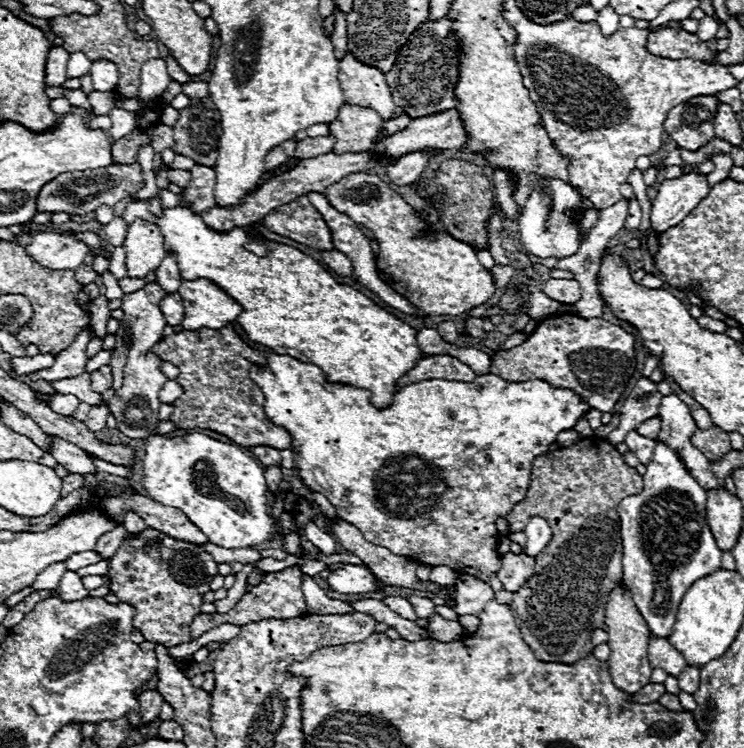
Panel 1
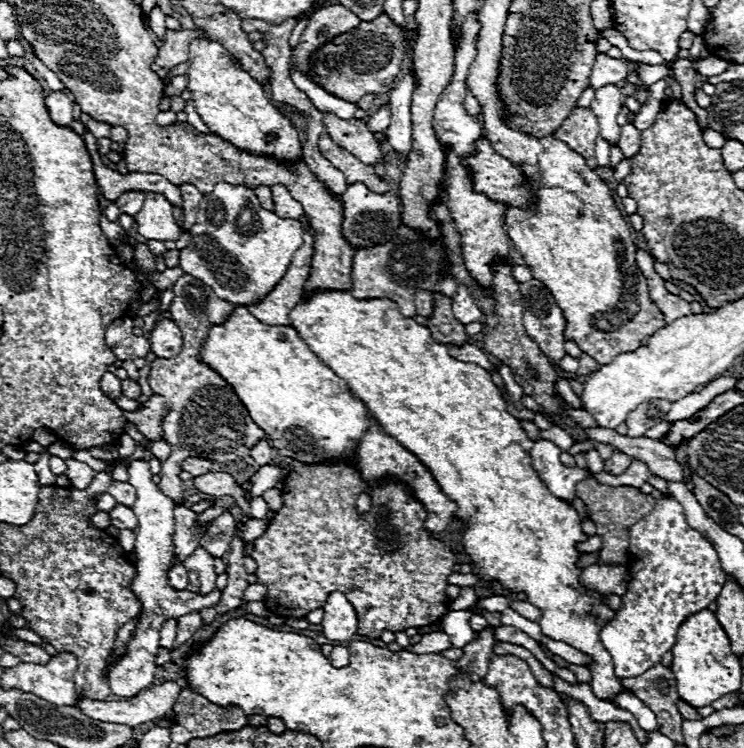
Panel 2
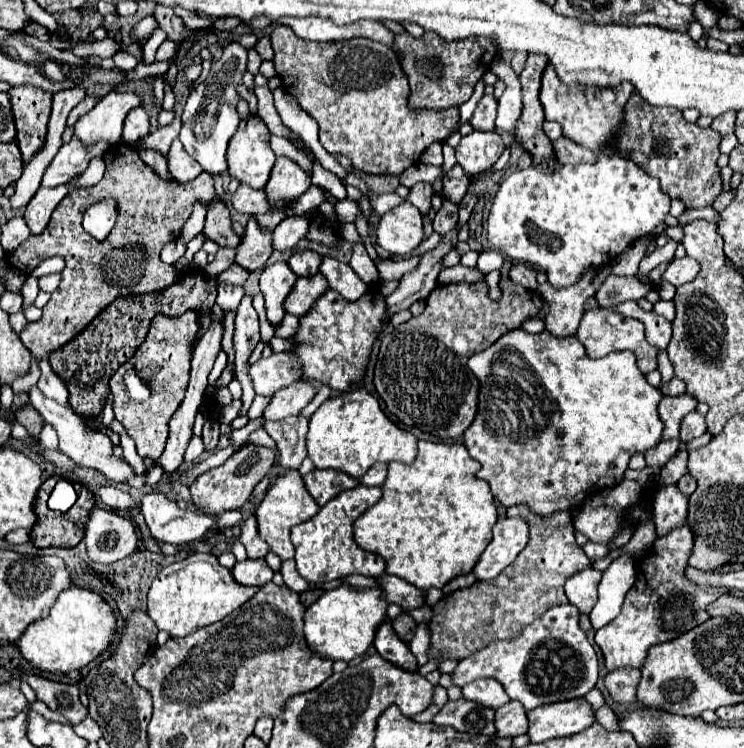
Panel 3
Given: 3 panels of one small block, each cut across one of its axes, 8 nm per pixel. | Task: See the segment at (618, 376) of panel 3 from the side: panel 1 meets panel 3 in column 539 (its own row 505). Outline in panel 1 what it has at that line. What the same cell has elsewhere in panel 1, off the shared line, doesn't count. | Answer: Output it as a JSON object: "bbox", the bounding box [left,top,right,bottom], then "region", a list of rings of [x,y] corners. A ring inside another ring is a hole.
{"bbox":[250,352,590,582],"region":[[[272,352],[266,358],[266,366],[252,366],[250,368],[250,378],[258,384],[258,388],[262,390],[262,394],[266,398],[266,402],[264,402],[266,416],[270,416],[270,420],[274,420],[274,424],[280,424],[282,428],[286,428],[292,436],[294,462],[296,462],[298,476],[302,478],[302,482],[310,490],[324,494],[334,504],[338,516],[344,522],[354,524],[366,536],[366,540],[370,540],[372,544],[384,546],[384,548],[392,550],[398,556],[408,556],[408,558],[414,558],[414,560],[418,560],[422,564],[430,564],[430,566],[450,566],[458,574],[470,574],[470,576],[474,576],[478,580],[484,580],[484,582],[488,582],[488,578],[500,570],[500,558],[498,558],[498,550],[496,550],[500,534],[494,526],[496,518],[506,516],[506,512],[510,512],[510,508],[526,496],[528,486],[530,486],[530,464],[532,464],[532,460],[536,456],[546,454],[548,446],[556,442],[558,434],[564,432],[564,430],[574,428],[576,422],[584,414],[588,414],[588,410],[590,410],[586,400],[582,400],[576,392],[572,392],[568,388],[554,388],[544,380],[506,382],[496,374],[476,376],[472,382],[426,380],[426,382],[408,384],[396,394],[394,404],[390,408],[380,410],[380,408],[370,404],[370,400],[366,396],[366,390],[356,390],[356,388],[332,384],[332,382],[326,380],[326,376],[316,366],[304,364],[296,358],[276,354],[276,352]]]}

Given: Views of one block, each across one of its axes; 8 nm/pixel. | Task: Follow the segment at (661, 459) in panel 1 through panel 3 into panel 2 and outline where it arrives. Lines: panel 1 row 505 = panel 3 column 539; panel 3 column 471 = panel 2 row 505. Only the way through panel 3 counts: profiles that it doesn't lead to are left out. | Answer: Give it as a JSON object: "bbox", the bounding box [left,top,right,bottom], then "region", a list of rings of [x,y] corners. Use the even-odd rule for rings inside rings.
{"bbox":[600,496,726,678],"region":[[[662,496],[660,500],[656,500],[654,510],[630,528],[628,564],[632,574],[628,592],[622,596],[622,606],[616,610],[616,618],[600,632],[600,640],[614,660],[614,674],[620,678],[640,676],[656,662],[660,662],[664,652],[674,646],[676,632],[686,616],[696,614],[716,602],[726,582],[726,574],[722,572],[714,546],[698,530],[688,526],[682,504],[670,496]]]}

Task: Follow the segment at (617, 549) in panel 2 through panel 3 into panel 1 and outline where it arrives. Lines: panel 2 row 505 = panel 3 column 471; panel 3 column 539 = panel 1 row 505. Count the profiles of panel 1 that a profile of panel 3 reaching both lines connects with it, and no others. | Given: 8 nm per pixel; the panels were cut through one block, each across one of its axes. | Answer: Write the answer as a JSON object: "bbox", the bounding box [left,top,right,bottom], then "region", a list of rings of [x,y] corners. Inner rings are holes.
{"bbox":[504,436,644,664],"region":[[[598,436],[584,438],[568,448],[560,448],[548,452],[546,456],[536,456],[532,460],[530,488],[524,500],[520,500],[512,508],[512,512],[504,516],[504,520],[510,526],[510,534],[522,532],[530,516],[546,518],[552,528],[550,544],[538,556],[534,556],[536,576],[530,576],[530,580],[524,586],[520,586],[518,592],[512,594],[512,602],[508,604],[522,632],[522,640],[530,646],[530,650],[536,654],[538,660],[576,664],[594,650],[594,644],[590,642],[590,634],[596,628],[602,628],[606,620],[604,612],[606,612],[608,596],[622,582],[622,564],[620,564],[622,538],[620,538],[620,516],[616,508],[620,500],[624,500],[626,496],[640,494],[642,488],[644,488],[642,476],[624,462],[622,454],[612,444],[608,444]]]}

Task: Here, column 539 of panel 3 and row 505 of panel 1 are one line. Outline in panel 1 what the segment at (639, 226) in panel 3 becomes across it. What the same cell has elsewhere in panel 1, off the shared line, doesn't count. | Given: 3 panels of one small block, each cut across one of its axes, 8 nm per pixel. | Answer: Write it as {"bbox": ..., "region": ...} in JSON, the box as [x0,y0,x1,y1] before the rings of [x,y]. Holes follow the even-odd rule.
{"bbox":[142,434,280,548],"region":[[[152,434],[146,438],[146,456],[142,460],[144,478],[142,484],[148,490],[150,498],[158,504],[172,506],[182,510],[188,520],[202,532],[206,538],[224,548],[248,548],[252,544],[260,544],[270,536],[280,532],[280,524],[268,516],[268,498],[266,498],[266,478],[264,470],[258,466],[254,458],[244,454],[238,446],[218,442],[204,434],[188,434],[176,438],[164,438],[160,434]]]}

